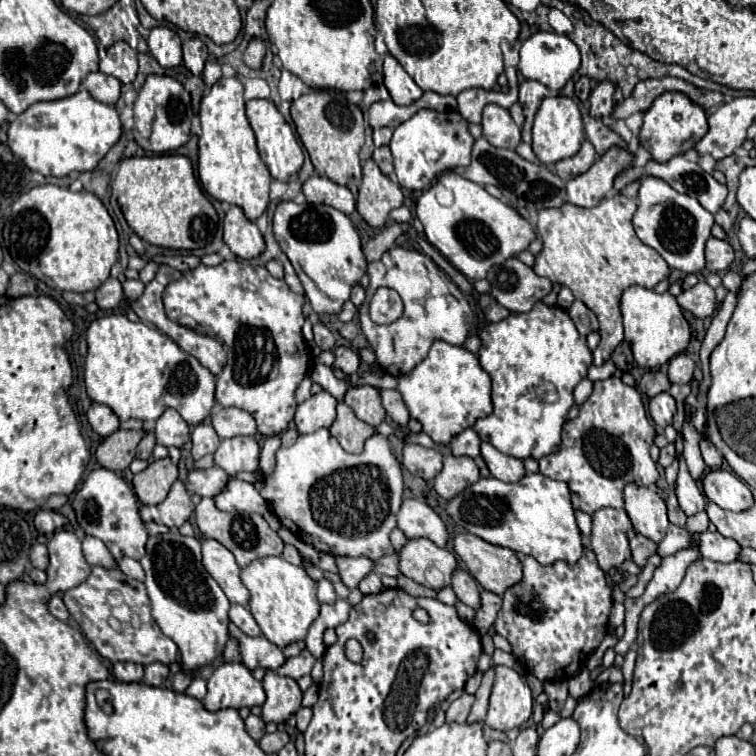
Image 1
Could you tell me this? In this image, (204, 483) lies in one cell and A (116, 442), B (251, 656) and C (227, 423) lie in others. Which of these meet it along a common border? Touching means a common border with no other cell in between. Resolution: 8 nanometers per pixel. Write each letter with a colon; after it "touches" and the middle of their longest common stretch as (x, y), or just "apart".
A: apart
B: apart
C: apart

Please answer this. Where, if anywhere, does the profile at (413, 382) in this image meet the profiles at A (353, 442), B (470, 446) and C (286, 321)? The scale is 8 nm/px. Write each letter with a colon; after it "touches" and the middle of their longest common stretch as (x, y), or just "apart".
A: apart
B: touches (458, 434)
C: apart

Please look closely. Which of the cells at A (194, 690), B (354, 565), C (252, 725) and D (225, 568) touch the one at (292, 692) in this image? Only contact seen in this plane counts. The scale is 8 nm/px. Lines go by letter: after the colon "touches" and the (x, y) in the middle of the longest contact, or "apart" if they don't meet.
A: apart
B: apart
C: touches (263, 721)
D: apart

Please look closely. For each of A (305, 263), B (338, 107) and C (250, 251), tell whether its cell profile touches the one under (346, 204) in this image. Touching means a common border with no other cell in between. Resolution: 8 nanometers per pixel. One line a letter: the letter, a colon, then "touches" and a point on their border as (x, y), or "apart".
A: touches (326, 205)
B: touches (331, 180)
C: apart

